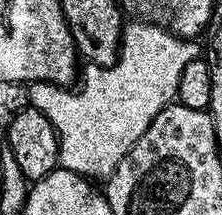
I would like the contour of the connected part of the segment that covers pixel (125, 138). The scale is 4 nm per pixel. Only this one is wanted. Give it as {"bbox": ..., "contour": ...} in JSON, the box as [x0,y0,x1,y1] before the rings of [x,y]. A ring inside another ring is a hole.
{"bbox":[32,19,202,178],"contour":[[[138,19],[129,23],[124,25],[121,33],[119,58],[111,67],[100,68],[86,63],[80,73],[79,83],[74,88],[52,82],[37,82],[32,85],[32,107],[38,108],[57,131],[59,164],[68,172],[86,178],[94,178],[93,176],[108,178],[119,166],[119,162],[123,162],[131,146],[139,142],[147,126],[151,126],[155,114],[159,114],[159,110],[163,110],[178,99],[179,73],[186,69],[192,60],[202,55],[202,45],[200,48],[196,39],[185,40],[169,29],[162,28],[160,24],[151,24],[148,20]]]}

